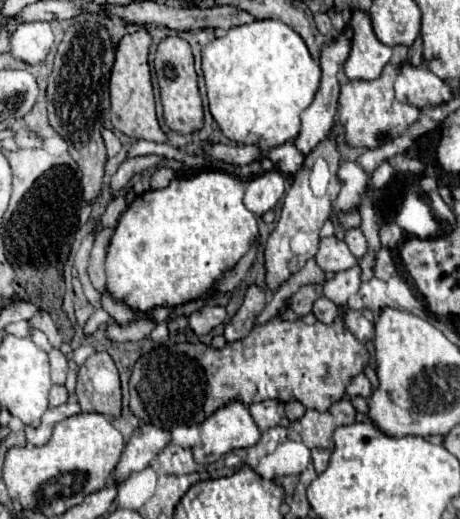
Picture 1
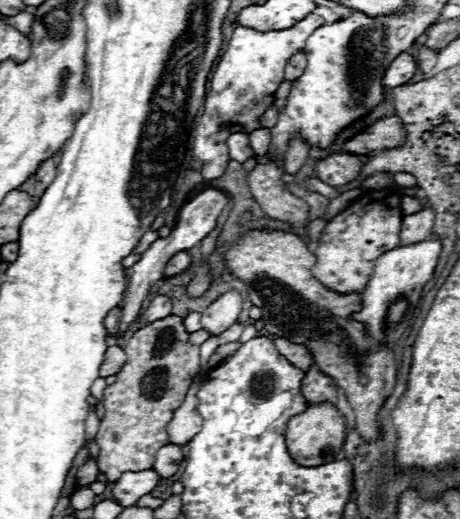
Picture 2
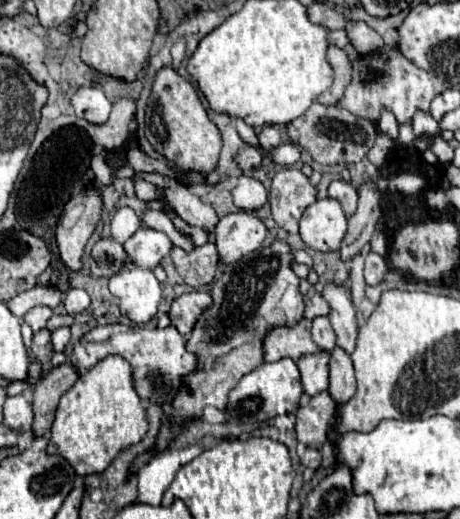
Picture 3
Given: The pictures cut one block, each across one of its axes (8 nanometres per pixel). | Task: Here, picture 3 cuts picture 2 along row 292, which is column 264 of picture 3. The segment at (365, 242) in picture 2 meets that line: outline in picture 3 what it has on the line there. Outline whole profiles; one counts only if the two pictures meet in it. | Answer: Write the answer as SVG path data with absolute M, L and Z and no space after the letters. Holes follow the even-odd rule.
M302 318L296 326L286 328L272 328L268 332L268 336L264 338L264 360L266 362L276 362L280 358L292 358L298 360L304 354L312 354L318 352L320 348L314 344L312 336L310 336L310 326L312 322Z

